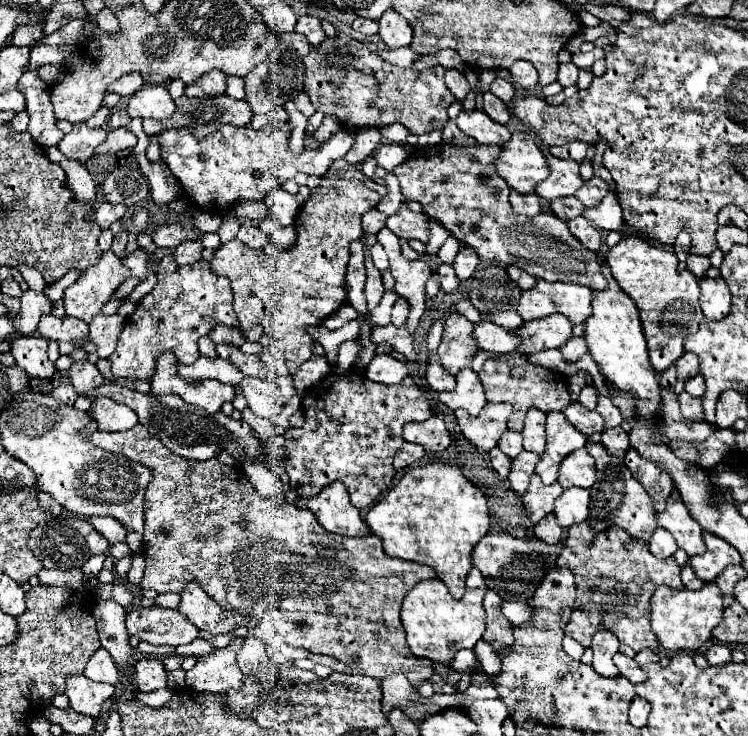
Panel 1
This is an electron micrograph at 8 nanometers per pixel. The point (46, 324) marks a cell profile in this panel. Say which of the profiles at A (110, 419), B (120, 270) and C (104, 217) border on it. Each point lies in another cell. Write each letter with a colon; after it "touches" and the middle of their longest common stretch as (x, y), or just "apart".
A: apart
B: touches (77, 318)
C: apart

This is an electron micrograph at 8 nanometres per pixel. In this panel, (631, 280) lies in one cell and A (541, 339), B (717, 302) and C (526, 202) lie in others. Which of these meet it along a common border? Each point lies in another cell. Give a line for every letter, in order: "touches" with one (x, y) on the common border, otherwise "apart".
A: apart
B: touches (698, 299)
C: apart

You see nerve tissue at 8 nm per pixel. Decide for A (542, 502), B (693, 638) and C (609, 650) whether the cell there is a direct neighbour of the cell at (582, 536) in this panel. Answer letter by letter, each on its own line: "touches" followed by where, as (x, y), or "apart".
A: apart
B: touches (650, 621)
C: touches (605, 629)

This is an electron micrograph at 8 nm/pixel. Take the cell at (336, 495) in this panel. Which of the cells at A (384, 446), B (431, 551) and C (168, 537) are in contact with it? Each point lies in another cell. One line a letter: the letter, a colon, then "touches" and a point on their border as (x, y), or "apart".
A: touches (347, 491)
B: touches (366, 523)
C: touches (324, 527)

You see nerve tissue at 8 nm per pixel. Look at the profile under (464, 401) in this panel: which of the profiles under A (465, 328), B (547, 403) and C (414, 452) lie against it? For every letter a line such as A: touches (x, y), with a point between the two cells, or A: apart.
A: touches (461, 368)
B: touches (482, 387)
C: apart

